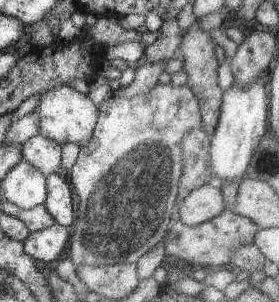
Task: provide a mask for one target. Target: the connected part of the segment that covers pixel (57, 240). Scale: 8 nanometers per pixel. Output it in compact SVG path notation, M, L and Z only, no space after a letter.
M55 224L51 228L39 232L31 232L29 239L24 240L27 256L39 262L53 262L61 256L69 240L69 230L66 226Z

